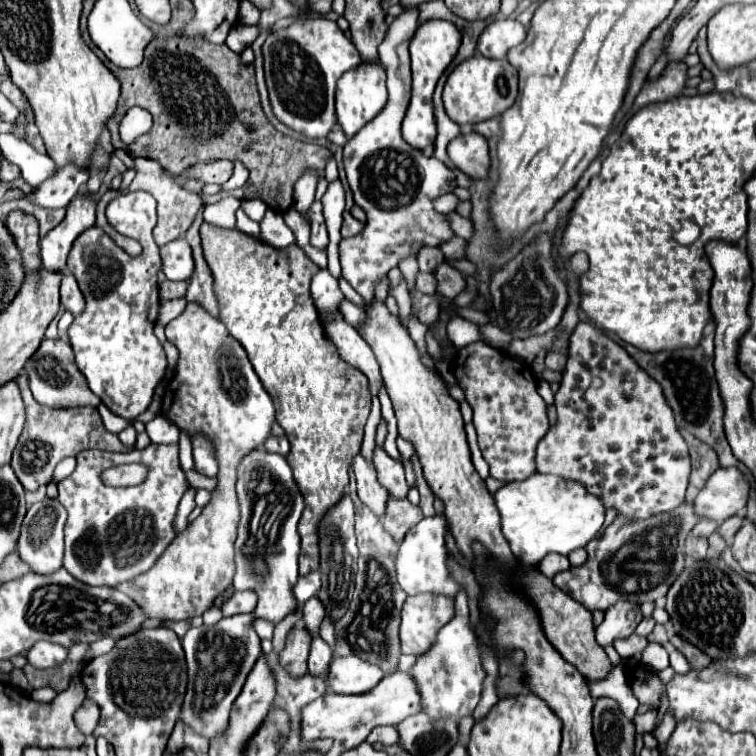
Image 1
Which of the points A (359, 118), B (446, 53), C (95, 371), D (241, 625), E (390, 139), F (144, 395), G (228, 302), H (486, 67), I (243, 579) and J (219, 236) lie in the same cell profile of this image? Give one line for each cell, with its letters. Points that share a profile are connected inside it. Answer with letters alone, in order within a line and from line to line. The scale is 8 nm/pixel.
A
B
C F
D
E
G J
H
I

